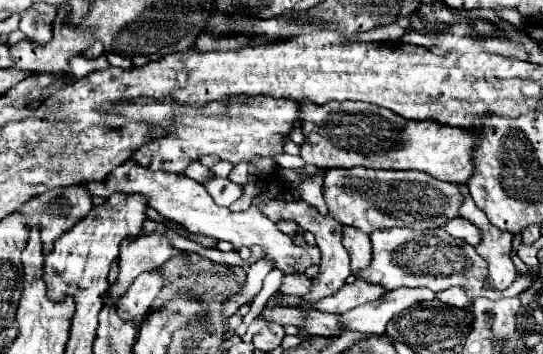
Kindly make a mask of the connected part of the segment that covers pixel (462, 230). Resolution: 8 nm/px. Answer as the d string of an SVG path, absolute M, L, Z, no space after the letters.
M457 218L457 220L447 222L443 228L445 228L451 236L457 236L457 238L469 242L471 246L477 246L477 244L481 242L481 238L483 238L483 236L481 236L481 228L477 228L477 226L471 224L469 220Z

